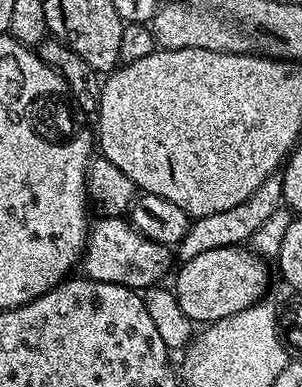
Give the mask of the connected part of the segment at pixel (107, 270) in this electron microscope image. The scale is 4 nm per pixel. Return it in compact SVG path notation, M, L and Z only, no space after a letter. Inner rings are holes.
M100 217L91 224L82 256L83 274L99 283L117 283L129 289L155 288L160 278L171 272L174 251L167 243L150 241L132 228L124 217Z

